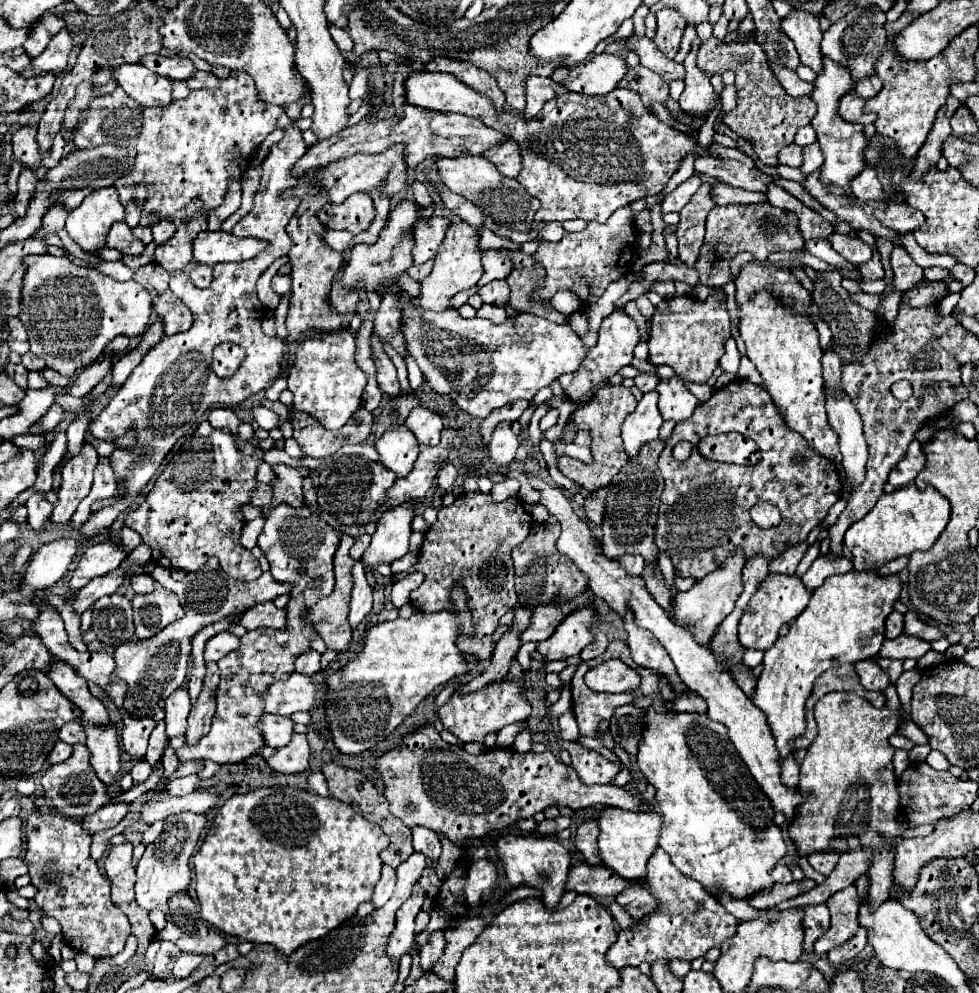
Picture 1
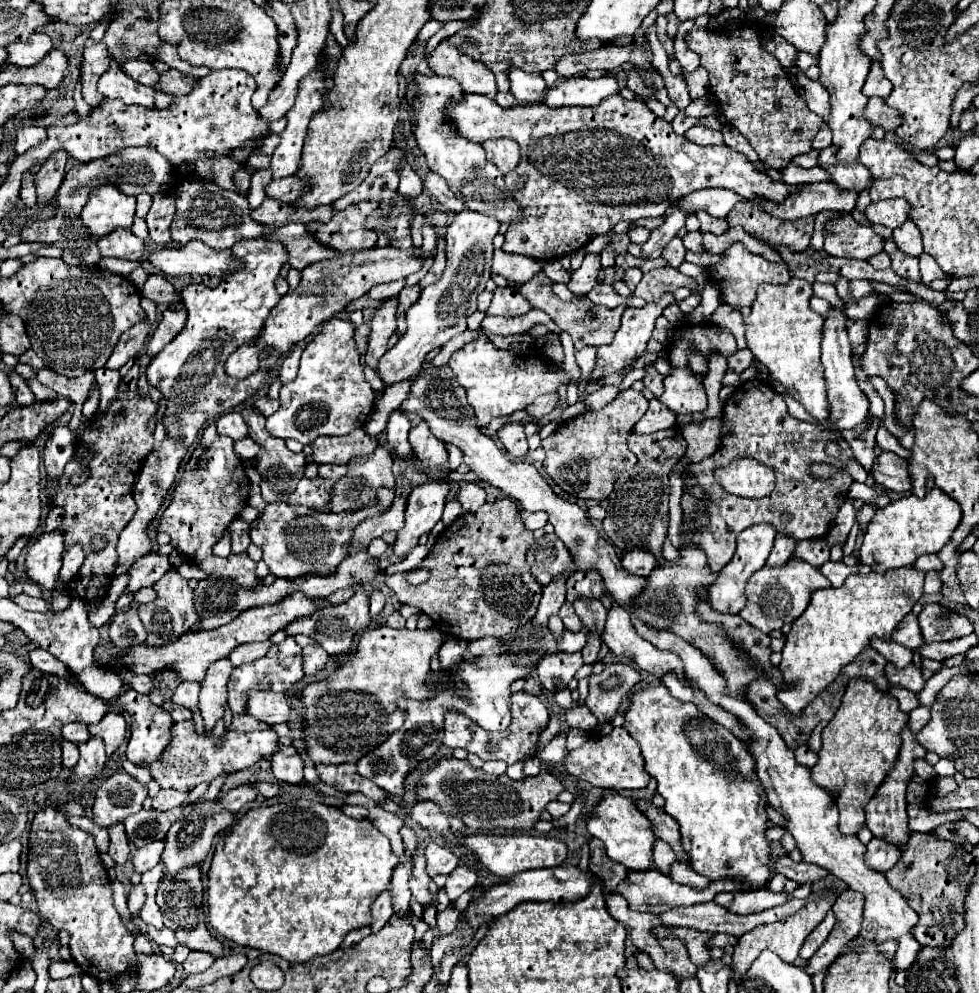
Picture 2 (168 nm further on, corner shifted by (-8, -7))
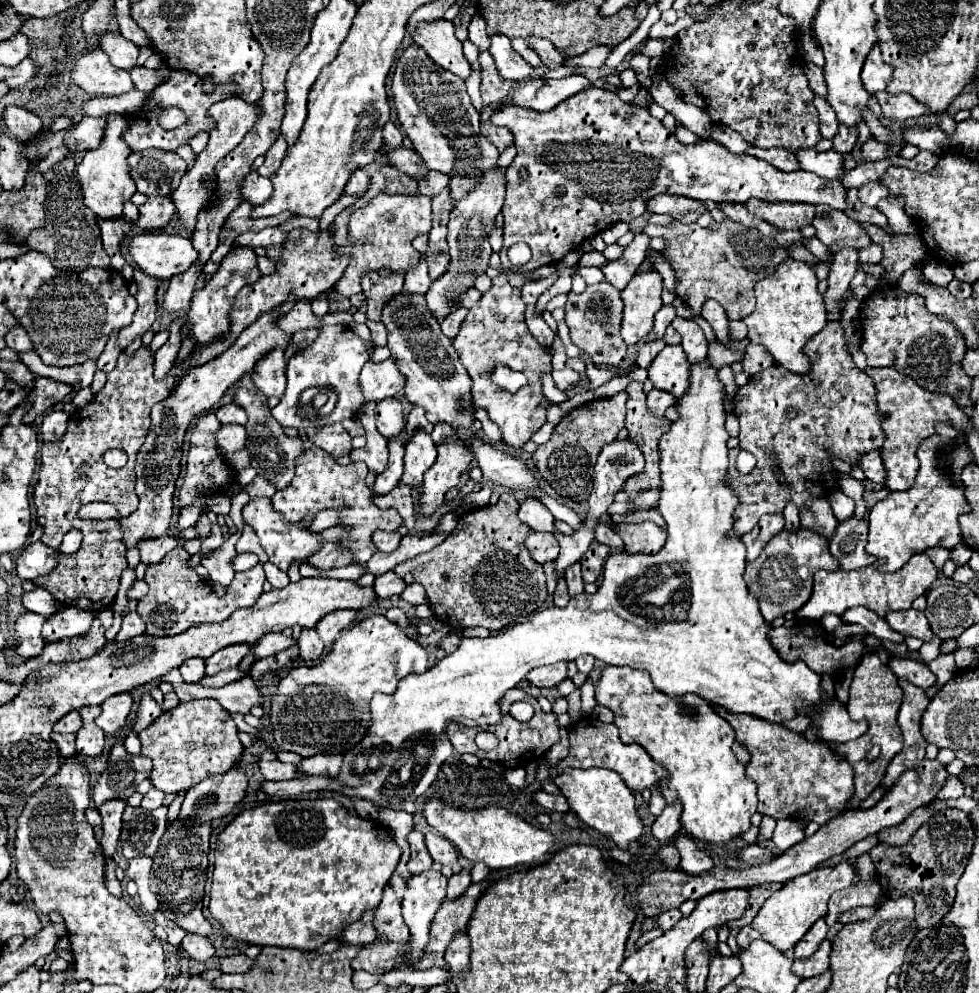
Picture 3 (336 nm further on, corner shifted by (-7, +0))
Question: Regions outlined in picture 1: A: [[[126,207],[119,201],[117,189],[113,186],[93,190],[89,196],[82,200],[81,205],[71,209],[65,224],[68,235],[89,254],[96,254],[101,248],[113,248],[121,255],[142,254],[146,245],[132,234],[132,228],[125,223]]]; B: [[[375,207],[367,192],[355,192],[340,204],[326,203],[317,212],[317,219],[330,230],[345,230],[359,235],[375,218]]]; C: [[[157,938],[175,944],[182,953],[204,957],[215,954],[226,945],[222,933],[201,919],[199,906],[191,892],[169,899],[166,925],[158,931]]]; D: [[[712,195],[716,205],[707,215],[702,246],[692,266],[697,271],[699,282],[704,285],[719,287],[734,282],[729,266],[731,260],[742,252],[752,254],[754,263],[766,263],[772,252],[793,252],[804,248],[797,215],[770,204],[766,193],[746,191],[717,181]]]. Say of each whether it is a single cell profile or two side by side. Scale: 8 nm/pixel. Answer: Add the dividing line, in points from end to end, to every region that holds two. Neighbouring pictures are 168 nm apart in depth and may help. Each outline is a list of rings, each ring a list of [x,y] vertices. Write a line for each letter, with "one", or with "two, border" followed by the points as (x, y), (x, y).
A: two, border (123, 222), (115, 222), (108, 229), (105, 238), (106, 246)
B: one
C: one
D: two, border (767, 201), (758, 201), (751, 204), (729, 203), (716, 205)

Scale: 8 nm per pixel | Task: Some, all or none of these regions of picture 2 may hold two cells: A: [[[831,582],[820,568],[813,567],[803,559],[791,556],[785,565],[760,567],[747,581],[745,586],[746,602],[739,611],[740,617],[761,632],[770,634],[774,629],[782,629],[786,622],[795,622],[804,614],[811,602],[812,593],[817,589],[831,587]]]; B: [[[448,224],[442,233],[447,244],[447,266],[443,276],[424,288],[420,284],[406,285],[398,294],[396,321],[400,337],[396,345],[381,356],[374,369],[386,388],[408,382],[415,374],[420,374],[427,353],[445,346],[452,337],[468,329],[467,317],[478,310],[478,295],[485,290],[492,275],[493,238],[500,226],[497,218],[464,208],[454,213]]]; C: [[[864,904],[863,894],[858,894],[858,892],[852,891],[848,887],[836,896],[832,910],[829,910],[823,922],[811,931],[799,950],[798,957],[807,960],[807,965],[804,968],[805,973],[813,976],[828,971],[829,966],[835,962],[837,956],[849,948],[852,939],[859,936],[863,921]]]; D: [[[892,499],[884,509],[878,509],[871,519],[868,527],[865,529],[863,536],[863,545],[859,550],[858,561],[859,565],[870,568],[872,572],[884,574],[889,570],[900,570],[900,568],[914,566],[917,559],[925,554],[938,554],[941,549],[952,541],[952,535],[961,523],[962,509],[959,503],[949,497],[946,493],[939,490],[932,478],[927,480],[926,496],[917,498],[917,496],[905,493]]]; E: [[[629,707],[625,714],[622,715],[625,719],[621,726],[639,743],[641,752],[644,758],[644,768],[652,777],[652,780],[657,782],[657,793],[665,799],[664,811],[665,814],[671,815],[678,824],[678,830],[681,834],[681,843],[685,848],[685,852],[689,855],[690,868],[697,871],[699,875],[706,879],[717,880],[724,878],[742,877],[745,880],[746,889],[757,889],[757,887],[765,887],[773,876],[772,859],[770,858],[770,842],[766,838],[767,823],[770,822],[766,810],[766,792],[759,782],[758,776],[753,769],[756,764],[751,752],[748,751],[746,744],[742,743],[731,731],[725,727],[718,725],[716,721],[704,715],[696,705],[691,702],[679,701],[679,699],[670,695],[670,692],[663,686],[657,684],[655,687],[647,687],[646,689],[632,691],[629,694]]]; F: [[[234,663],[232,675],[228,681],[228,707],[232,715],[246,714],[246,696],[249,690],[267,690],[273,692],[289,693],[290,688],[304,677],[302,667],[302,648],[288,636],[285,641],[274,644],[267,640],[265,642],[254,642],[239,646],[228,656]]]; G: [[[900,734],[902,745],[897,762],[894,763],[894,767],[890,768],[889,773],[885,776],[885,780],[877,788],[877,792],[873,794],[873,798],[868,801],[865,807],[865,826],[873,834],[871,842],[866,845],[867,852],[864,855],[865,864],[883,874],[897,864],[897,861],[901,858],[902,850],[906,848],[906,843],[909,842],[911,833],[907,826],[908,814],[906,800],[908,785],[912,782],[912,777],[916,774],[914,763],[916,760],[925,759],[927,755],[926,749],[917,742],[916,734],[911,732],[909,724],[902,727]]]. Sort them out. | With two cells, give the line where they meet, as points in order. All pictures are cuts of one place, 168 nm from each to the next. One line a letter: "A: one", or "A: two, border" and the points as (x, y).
A: one
B: two, border (422, 288), (420, 297), (405, 312), (407, 326), (405, 332), (400, 334)
C: two, border (832, 910), (835, 920), (832, 929), (808, 960)
D: one
E: one
F: two, border (274, 644), (263, 656), (234, 667)
G: two, border (873, 836), (885, 838), (889, 842), (897, 843), (903, 848)

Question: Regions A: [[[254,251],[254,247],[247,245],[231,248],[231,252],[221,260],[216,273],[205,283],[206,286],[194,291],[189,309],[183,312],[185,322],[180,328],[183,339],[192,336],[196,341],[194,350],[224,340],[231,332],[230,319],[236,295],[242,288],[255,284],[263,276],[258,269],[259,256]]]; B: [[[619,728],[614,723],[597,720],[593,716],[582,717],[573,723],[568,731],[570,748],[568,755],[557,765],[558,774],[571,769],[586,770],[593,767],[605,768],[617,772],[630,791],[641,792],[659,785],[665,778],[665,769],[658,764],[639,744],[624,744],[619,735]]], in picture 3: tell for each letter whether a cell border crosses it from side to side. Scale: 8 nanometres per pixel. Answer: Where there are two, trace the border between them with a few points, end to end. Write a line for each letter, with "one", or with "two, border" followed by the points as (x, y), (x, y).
A: one
B: one

